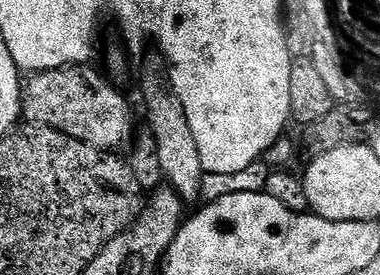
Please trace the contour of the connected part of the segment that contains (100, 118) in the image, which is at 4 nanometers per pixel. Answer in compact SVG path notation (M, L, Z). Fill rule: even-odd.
M67 65L65 69L49 69L33 74L25 82L22 91L22 117L31 125L43 125L60 131L77 141L88 143L103 151L118 151L121 145L129 146L135 136L134 109L130 101L109 81L109 76L101 77L96 70L86 65Z

